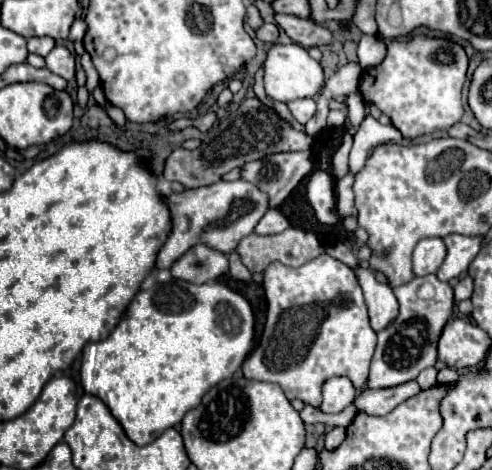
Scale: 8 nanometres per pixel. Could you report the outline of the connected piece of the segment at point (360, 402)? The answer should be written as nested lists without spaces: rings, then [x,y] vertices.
[[[414,380],[406,382],[406,384],[400,384],[400,386],[394,386],[394,388],[386,388],[386,390],[366,388],[364,392],[358,394],[354,404],[356,404],[358,412],[366,412],[370,416],[386,416],[398,404],[416,396],[418,392],[420,392],[420,386]]]

